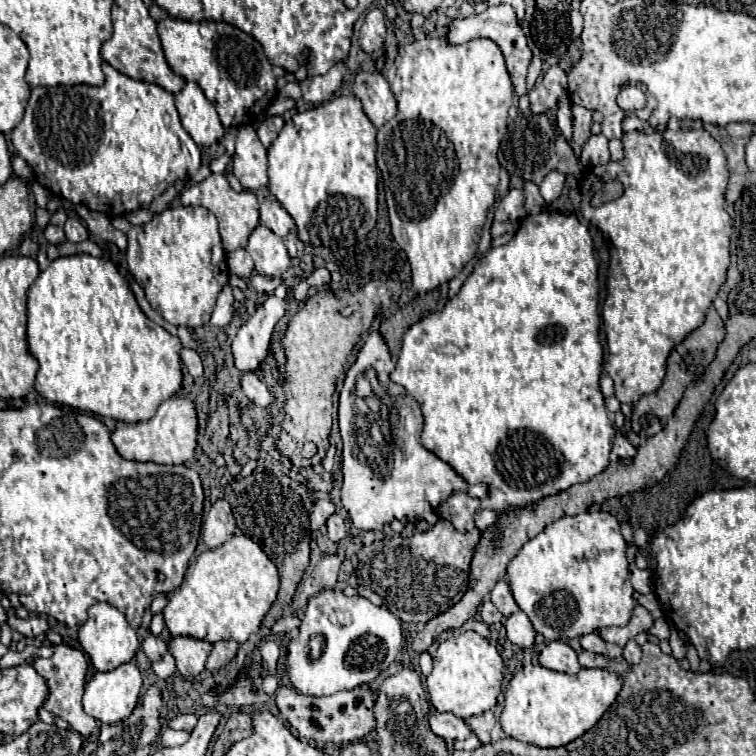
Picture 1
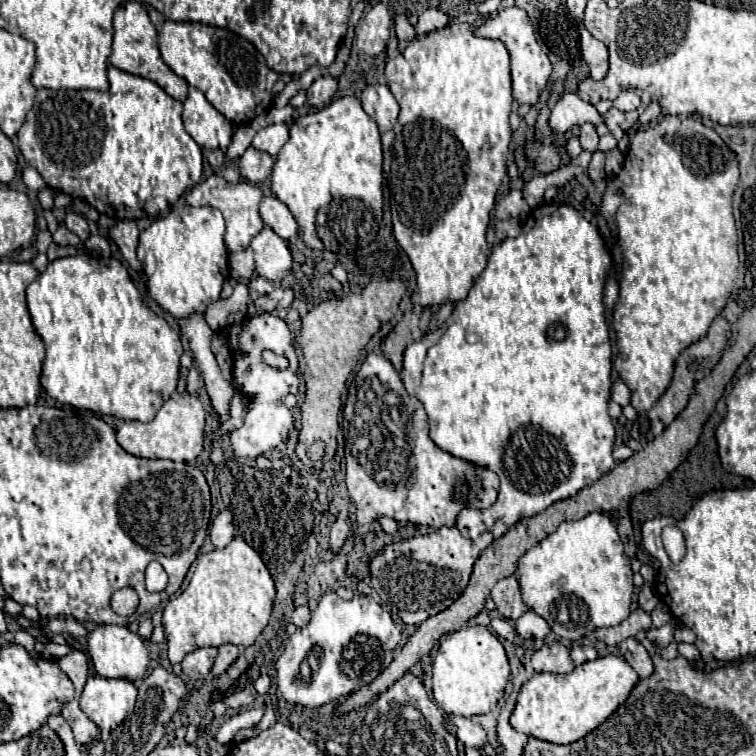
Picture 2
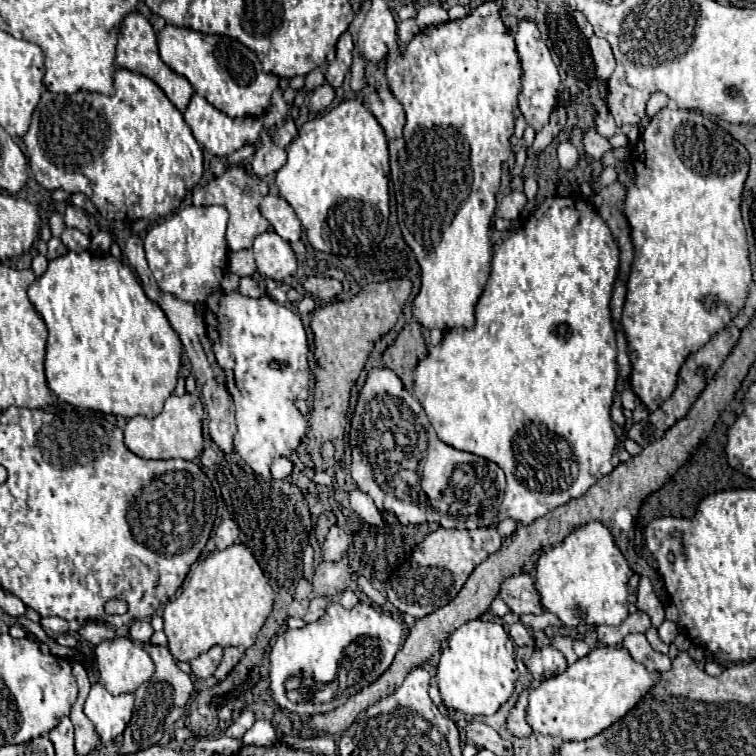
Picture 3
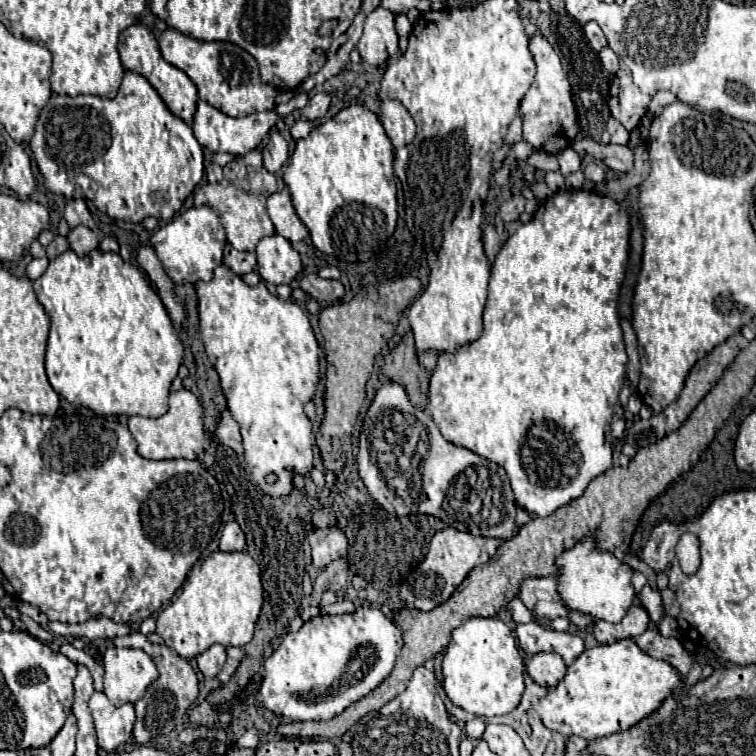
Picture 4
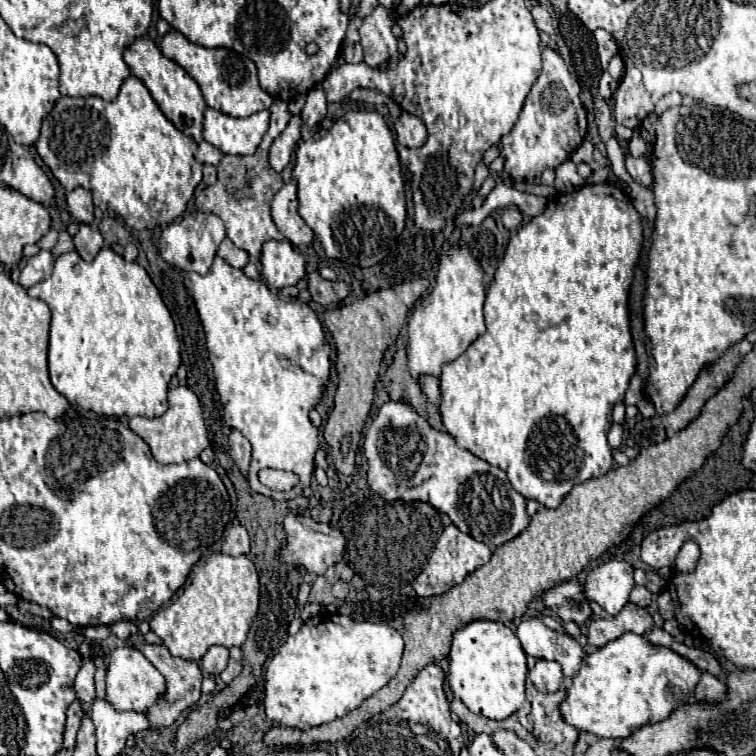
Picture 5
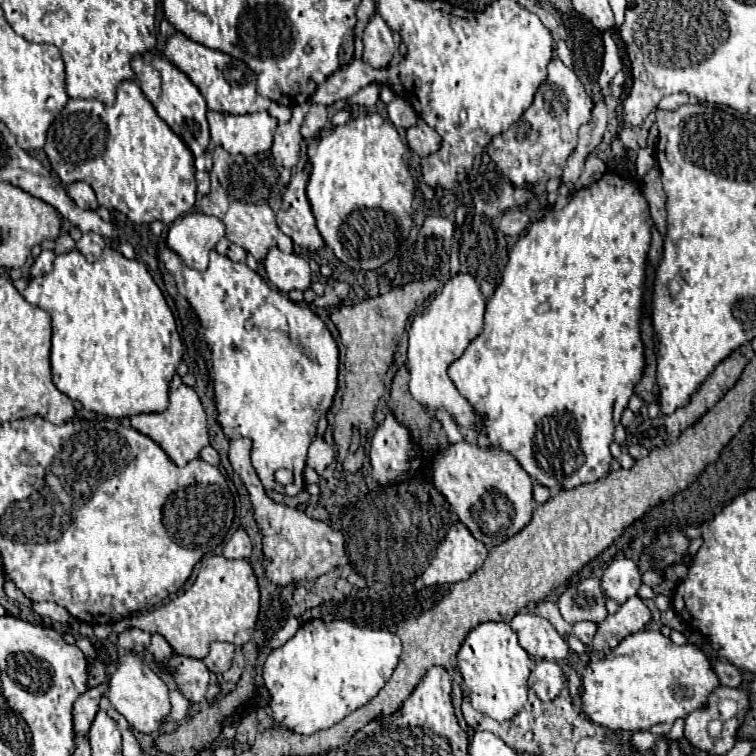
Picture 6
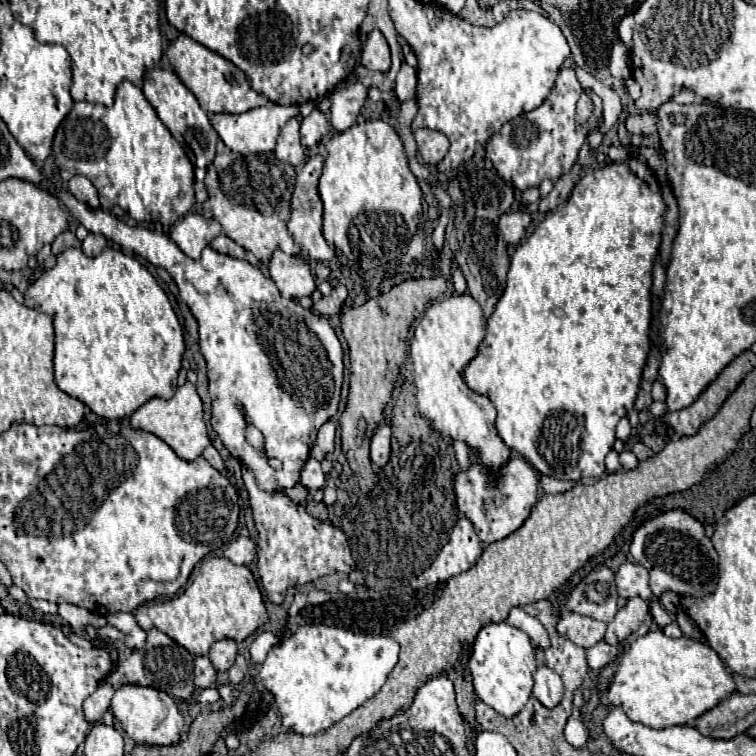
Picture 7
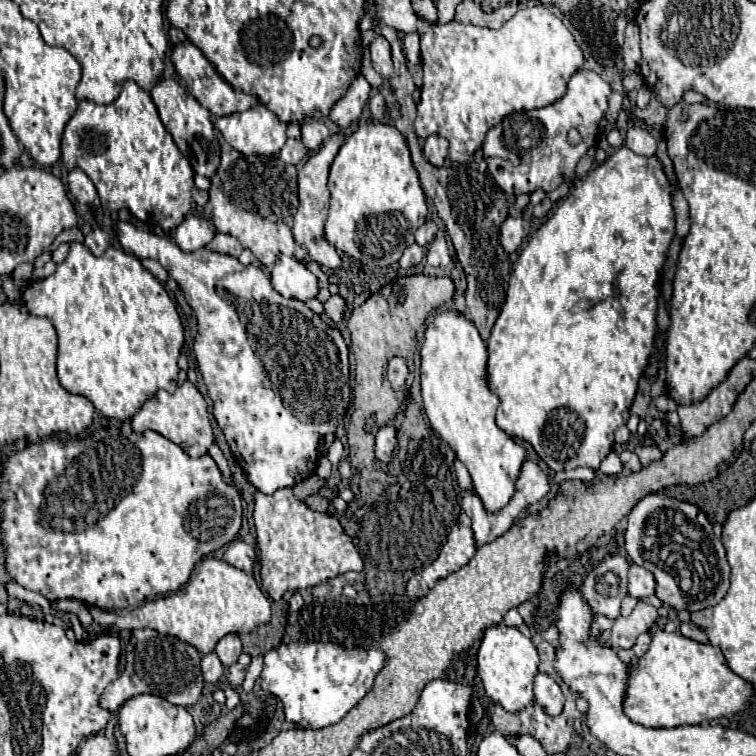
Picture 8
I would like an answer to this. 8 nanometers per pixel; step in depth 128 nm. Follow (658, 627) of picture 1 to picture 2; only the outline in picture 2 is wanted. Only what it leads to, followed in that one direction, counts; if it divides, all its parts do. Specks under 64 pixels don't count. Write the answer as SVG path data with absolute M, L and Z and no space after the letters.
M664 624L664 626L658 628L658 630L650 630L650 632L648 632L648 640L652 640L654 644L666 648L666 646L674 640L674 636L672 636L672 626L670 626L670 624Z

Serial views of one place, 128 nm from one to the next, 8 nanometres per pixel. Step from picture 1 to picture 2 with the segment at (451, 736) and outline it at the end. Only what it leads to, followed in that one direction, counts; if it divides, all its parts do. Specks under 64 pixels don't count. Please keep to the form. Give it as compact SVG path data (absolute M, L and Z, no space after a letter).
M450 716L448 718L448 730L458 736L458 740L466 746L484 748L488 744L486 730L480 724L474 724L470 718L464 716Z

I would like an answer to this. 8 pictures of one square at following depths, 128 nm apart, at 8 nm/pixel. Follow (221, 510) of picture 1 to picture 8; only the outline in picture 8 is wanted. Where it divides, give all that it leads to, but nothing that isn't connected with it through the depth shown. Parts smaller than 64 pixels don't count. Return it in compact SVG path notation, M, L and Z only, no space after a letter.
M230 542L226 546L226 552L224 552L224 562L228 562L230 566L234 566L234 568L244 570L244 572L250 574L252 566L256 562L256 552L246 542Z

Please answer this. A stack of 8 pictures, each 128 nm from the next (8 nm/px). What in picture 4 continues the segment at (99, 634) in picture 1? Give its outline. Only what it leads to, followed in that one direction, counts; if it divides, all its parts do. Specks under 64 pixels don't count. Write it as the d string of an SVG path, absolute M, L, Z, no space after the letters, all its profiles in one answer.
M108 646L104 654L104 694L112 704L134 704L146 692L146 688L158 680L158 668L154 660L134 648Z

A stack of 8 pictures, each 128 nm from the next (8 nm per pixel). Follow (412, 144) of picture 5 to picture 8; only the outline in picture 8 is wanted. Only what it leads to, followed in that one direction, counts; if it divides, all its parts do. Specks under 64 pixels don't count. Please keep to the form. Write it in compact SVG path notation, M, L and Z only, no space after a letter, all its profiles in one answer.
M428 136L424 140L424 156L430 164L442 166L448 156L448 140L442 136Z

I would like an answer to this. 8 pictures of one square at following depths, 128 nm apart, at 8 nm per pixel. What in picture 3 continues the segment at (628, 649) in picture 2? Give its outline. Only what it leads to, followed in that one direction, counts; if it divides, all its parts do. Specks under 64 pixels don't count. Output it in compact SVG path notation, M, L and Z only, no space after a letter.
M630 634L627 636L622 645L628 648L628 652L632 654L634 660L638 660L640 664L644 664L648 670L658 670L658 672L666 672L672 668L672 660L668 654L660 654L656 652L644 634Z

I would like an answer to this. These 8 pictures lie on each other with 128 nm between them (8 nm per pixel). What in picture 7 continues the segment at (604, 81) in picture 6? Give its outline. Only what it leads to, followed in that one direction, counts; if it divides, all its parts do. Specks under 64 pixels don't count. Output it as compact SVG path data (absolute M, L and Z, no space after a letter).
M622 41L615 43L609 59L610 74L617 78L626 78L631 75L630 51Z

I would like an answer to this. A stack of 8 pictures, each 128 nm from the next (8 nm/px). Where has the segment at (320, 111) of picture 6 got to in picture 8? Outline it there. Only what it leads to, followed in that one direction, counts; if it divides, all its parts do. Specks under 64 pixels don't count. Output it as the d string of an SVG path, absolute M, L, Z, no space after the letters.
M312 118L312 120L306 120L302 124L302 142L310 152L318 150L320 144L324 142L324 138L328 138L328 134L330 132L328 132L328 128L326 128L326 124L322 120Z

